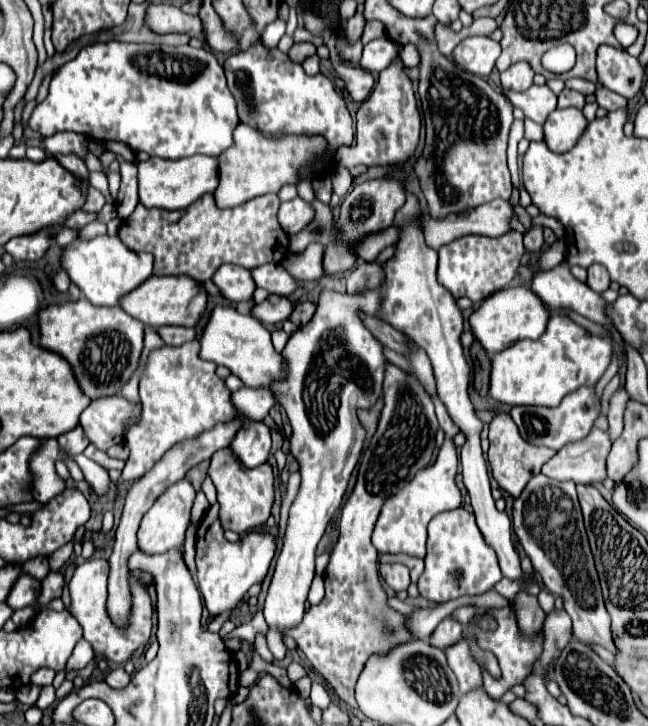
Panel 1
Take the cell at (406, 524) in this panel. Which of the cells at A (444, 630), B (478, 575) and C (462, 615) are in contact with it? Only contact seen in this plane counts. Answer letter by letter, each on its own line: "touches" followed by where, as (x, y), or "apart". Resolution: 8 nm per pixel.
A: apart
B: touches (430, 521)
C: apart

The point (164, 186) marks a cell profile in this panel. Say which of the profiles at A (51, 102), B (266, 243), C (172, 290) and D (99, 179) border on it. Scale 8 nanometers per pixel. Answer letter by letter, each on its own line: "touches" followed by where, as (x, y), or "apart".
A: touches (184, 157)
B: touches (174, 209)
C: apart
D: apart

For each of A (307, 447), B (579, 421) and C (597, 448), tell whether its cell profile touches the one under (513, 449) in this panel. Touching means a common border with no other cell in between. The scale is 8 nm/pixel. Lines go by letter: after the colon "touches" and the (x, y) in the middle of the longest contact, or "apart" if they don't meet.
A: touches (489, 469)
B: touches (526, 440)
C: touches (547, 462)

